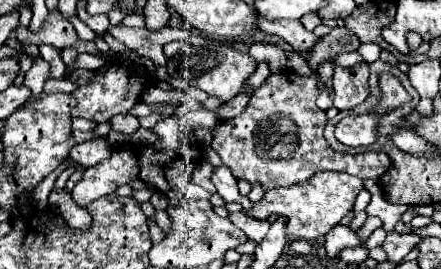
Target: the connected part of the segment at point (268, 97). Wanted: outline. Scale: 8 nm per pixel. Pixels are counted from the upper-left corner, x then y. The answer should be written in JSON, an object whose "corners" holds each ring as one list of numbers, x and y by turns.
{"corners":[[283,72,283,74,271,74,265,84,253,92,249,104,245,106,243,114,231,120,219,122,219,126,213,128,213,142,211,148,221,156,223,164,227,164,237,180,245,180,251,186,261,184,261,188,273,190,273,188,283,188,291,184,305,182,319,170,337,170,337,172,347,172,357,178,381,178,381,174,387,172,391,166,391,160,385,152,363,152,363,154,339,154,323,138,323,128,327,124,327,116,321,108,317,108,317,86,315,78,305,78,295,72]]}

